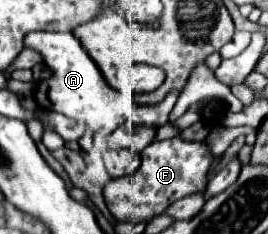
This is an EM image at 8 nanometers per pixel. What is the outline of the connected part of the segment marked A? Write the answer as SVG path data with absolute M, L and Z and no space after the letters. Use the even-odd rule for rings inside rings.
M29 33L25 35L25 47L37 51L43 61L53 69L53 75L47 81L47 91L39 91L39 97L35 97L37 105L45 111L55 111L69 119L75 119L97 135L109 135L127 121L133 125L161 127L169 121L169 113L177 103L179 91L169 91L167 97L155 105L139 105L133 101L131 95L111 89L99 67L85 53L73 33Z

